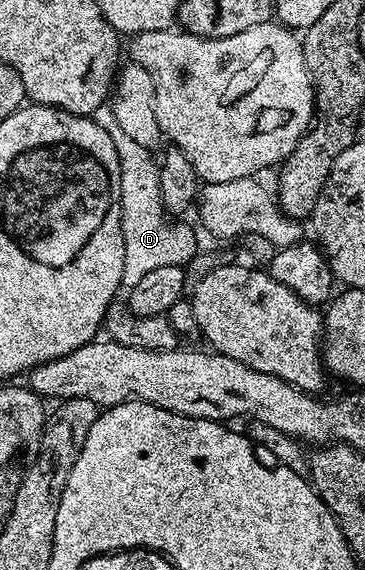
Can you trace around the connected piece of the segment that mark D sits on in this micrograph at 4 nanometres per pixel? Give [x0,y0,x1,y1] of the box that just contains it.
[91,103,198,289]

